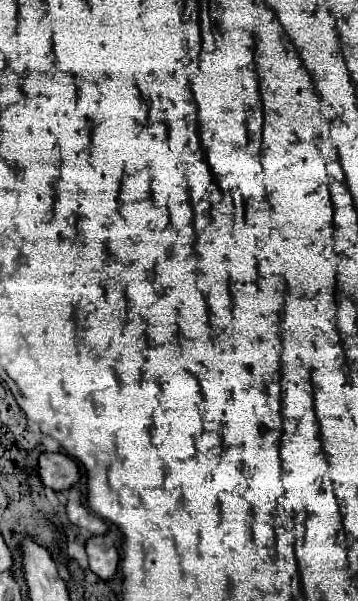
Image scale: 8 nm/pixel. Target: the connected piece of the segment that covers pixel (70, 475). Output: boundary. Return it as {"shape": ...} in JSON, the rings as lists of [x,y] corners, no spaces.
{"shape":[[[41,453],[39,457],[39,479],[43,485],[65,491],[79,481],[81,473],[77,463],[65,453]]]}

